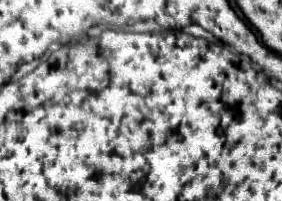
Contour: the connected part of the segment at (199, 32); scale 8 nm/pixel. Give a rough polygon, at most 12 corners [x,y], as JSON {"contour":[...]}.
{"contour":[[196,23],[189,24],[182,31],[193,37],[219,43],[212,33]]}

